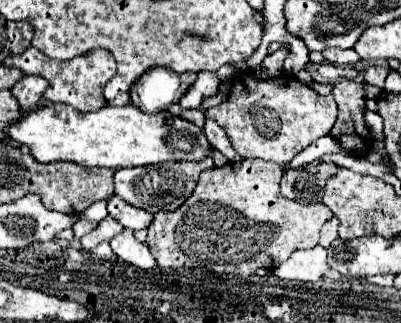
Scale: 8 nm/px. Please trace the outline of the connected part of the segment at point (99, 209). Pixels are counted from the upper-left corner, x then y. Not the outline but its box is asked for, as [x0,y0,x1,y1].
[81,199,107,223]

